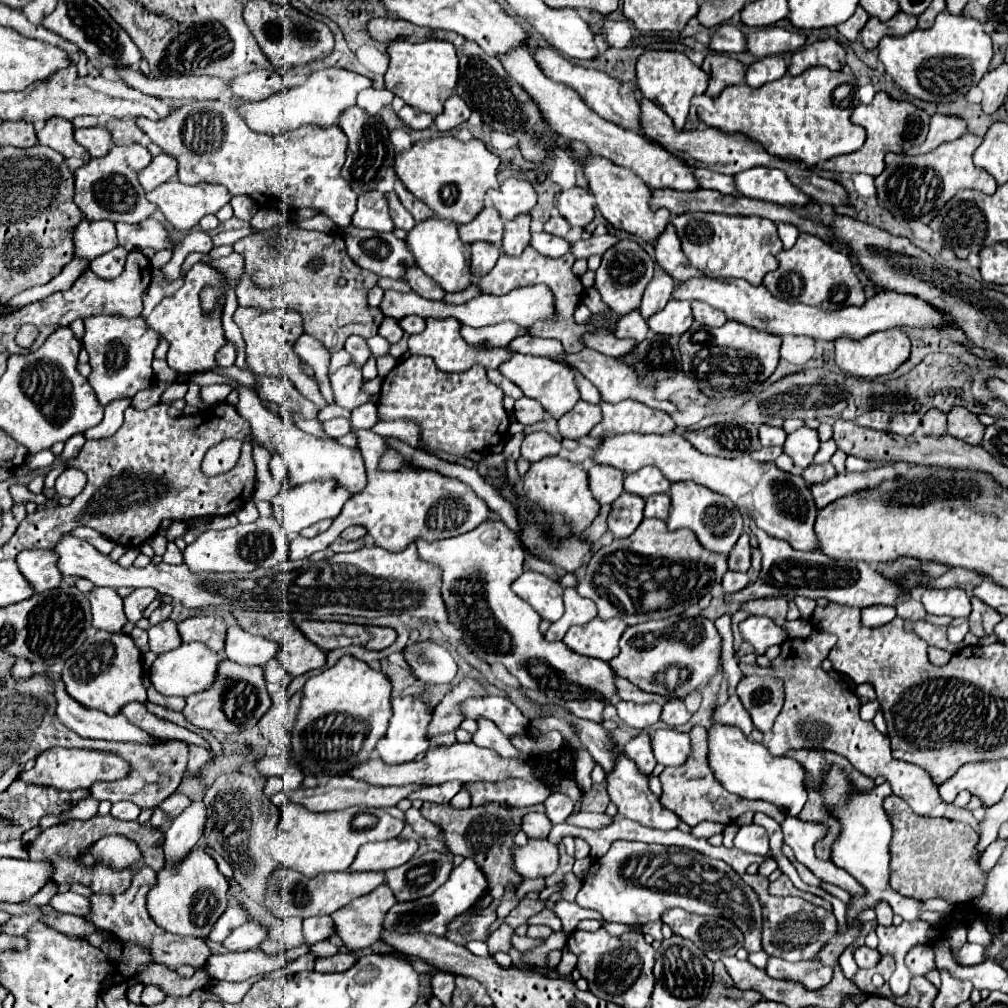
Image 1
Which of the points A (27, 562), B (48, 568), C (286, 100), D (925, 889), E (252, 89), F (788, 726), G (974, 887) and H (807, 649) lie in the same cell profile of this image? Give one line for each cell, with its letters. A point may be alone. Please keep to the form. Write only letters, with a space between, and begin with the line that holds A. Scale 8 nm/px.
A B
C
D G
E
F H

